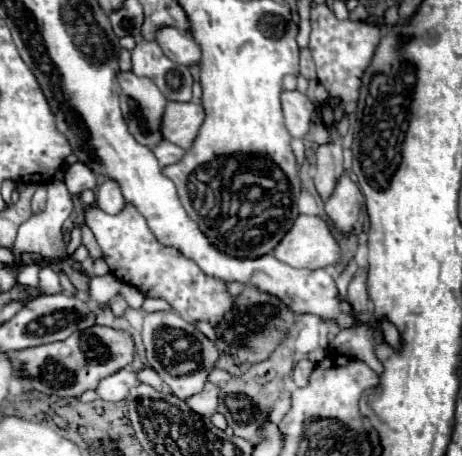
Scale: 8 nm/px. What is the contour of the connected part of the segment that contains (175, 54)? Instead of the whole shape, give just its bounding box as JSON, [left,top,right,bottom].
[156,28,202,66]

